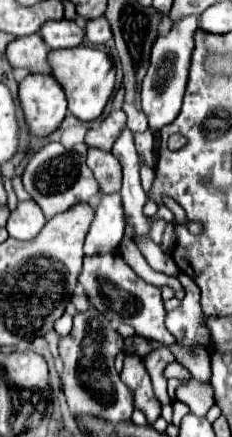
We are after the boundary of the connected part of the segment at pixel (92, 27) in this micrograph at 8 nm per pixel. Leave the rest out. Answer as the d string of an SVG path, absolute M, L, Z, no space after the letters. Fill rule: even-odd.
M94 18L86 24L86 38L90 40L90 44L104 44L112 38L110 32L110 24L106 22L106 18Z

